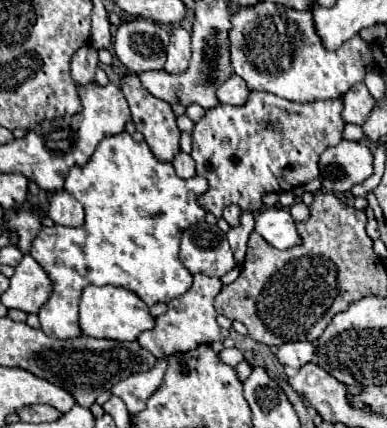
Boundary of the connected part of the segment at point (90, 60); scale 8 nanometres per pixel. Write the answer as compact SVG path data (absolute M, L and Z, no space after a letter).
M81 47L71 59L71 79L75 85L91 85L95 83L95 69L99 65L97 51L93 47Z

